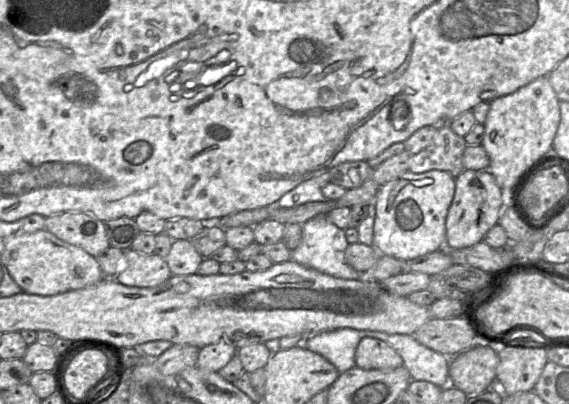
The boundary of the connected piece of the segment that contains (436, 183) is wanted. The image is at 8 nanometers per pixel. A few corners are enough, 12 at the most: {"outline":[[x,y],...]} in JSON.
{"outline":[[406,171],[375,197],[373,247],[410,261],[445,246],[455,177]]}

